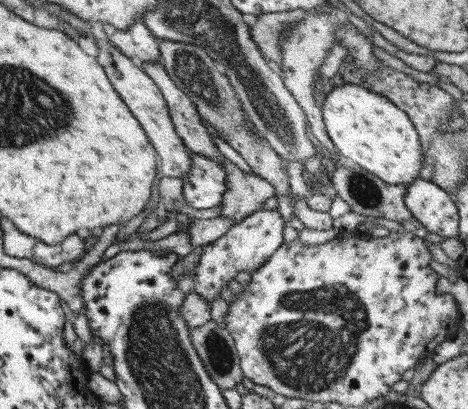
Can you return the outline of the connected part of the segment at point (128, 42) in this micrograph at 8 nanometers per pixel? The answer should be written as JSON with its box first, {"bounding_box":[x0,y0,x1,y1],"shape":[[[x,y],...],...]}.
{"bounding_box":[102,18,159,68],"shape":[[[137,18],[126,31],[103,24],[102,32],[108,38],[108,43],[140,68],[142,63],[159,62],[158,41],[148,32],[141,18]]]}

